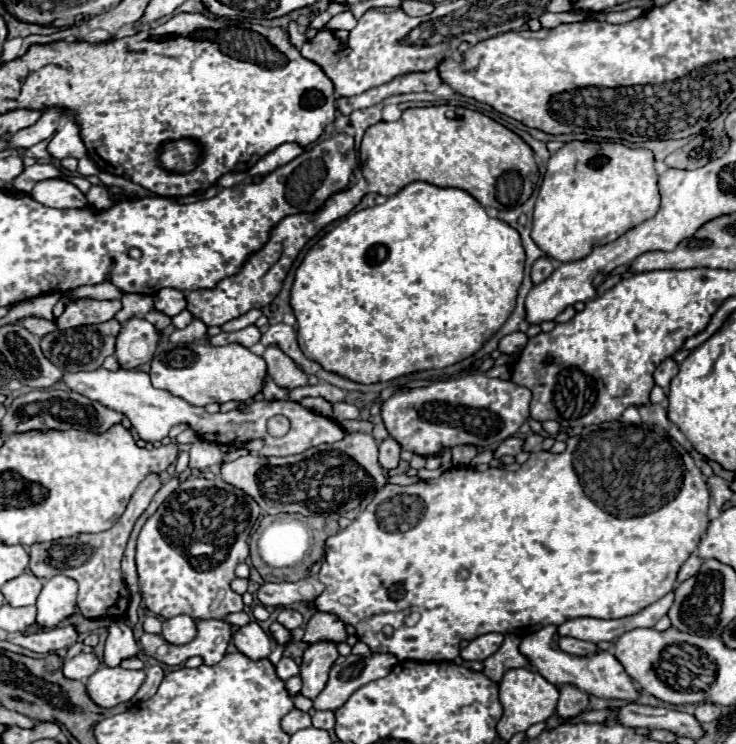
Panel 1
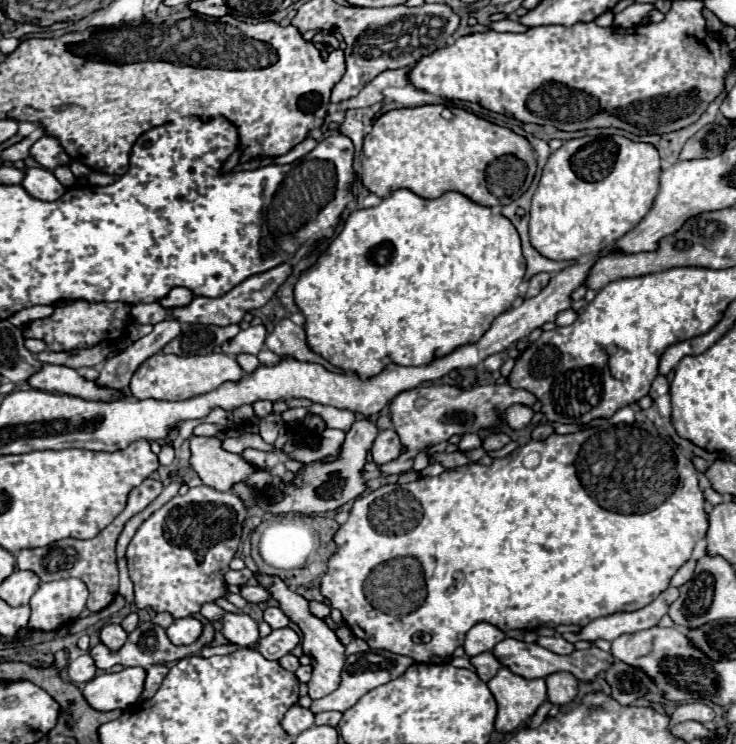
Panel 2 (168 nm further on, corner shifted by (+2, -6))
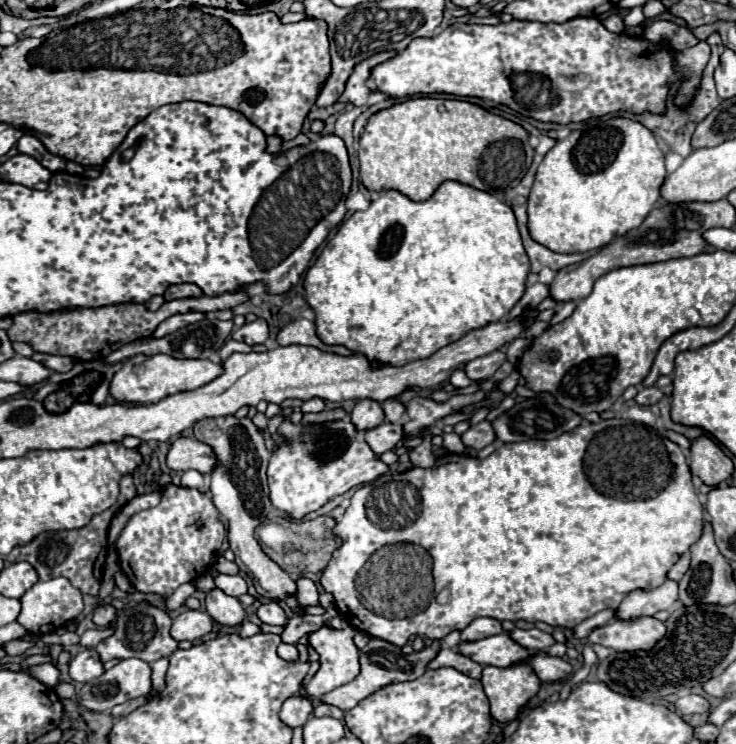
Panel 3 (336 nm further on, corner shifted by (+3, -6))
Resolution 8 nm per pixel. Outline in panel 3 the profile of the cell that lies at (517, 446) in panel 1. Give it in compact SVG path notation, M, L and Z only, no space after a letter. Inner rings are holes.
M483 420L483 422L479 422L477 426L471 426L471 428L461 436L461 440L463 440L465 446L475 448L475 450L481 450L481 448L493 444L493 442L497 440L497 436L495 436L495 430L493 430L491 422L489 422L489 420Z

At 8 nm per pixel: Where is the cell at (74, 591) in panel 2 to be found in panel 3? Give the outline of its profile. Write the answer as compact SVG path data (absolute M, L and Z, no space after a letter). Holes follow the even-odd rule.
M53 578L47 582L39 580L29 592L25 592L25 596L21 598L21 604L23 608L17 622L25 626L27 632L39 634L39 636L59 630L65 622L77 620L83 612L83 596L67 578Z

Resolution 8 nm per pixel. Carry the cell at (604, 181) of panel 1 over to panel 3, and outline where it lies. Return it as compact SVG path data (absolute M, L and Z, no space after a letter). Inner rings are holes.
M603 116L599 122L583 122L575 126L565 140L557 142L537 168L527 206L529 234L535 242L561 254L597 250L645 220L659 200L659 184L663 184L665 174L665 156L655 136L639 122L621 116Z

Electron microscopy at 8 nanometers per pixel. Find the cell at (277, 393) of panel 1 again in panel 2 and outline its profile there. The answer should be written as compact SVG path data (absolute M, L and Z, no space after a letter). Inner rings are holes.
M239 354L236 356L236 360L244 370L245 374L251 374L260 365L258 357L251 354Z

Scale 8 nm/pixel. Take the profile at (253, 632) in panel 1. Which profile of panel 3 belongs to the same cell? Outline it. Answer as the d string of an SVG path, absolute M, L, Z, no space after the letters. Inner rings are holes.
M219 588L207 592L205 606L207 606L207 614L223 626L239 626L247 618L241 602L233 596L225 596Z

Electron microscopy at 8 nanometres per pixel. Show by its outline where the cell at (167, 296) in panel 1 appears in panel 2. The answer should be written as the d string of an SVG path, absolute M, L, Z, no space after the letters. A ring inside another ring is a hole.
M172 288L172 290L168 292L168 296L164 296L164 298L160 300L160 304L162 304L164 308L188 306L188 304L192 302L192 298L194 298L194 294L192 294L188 288Z

